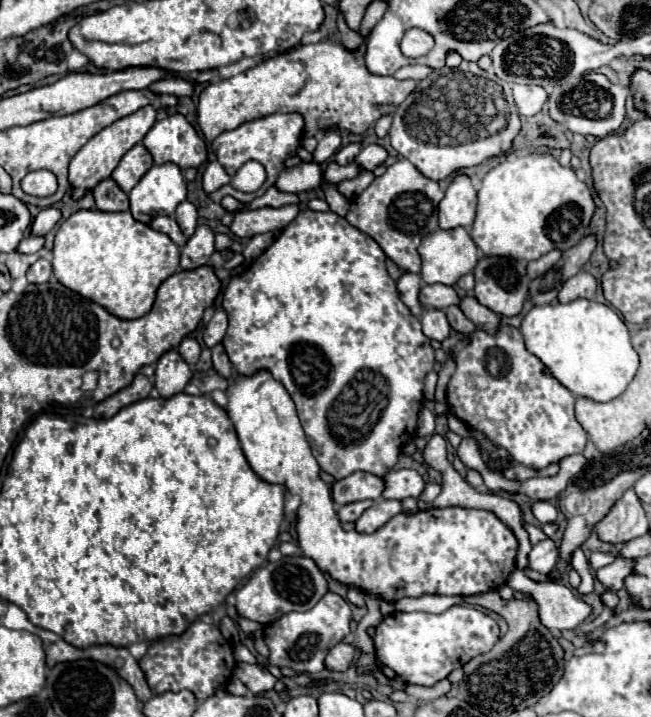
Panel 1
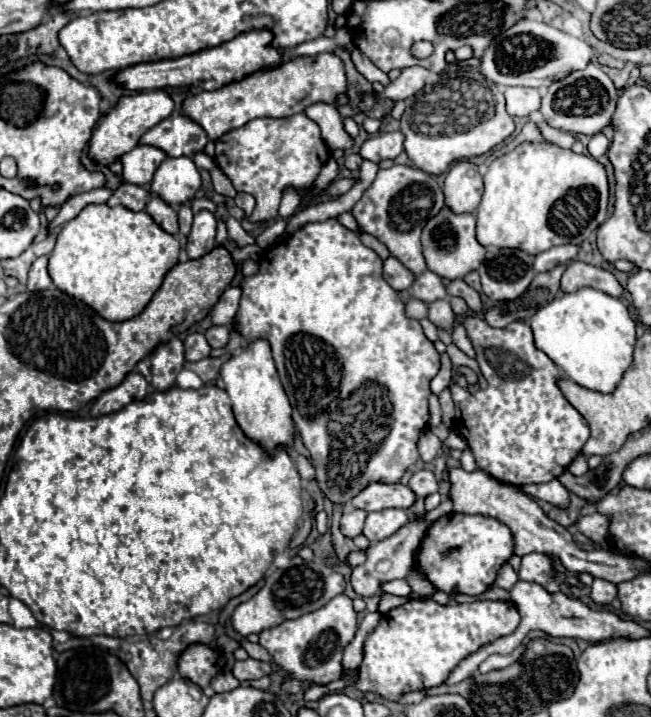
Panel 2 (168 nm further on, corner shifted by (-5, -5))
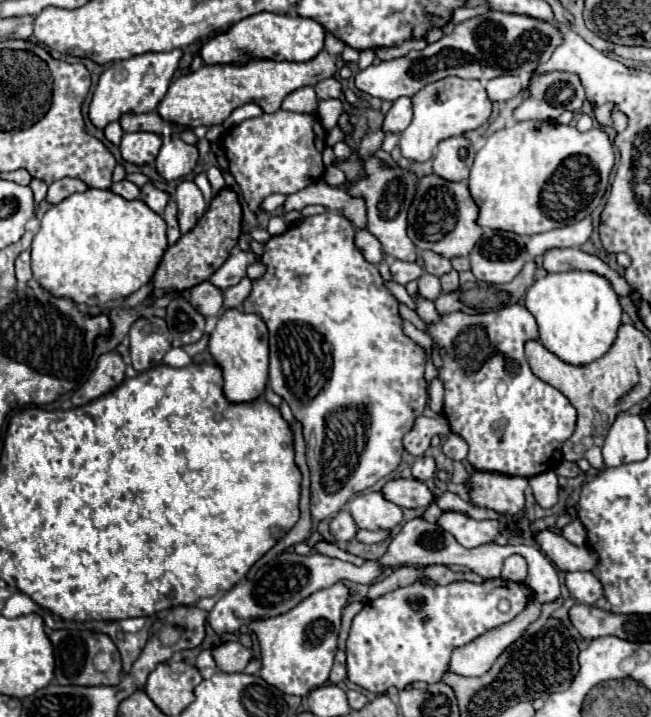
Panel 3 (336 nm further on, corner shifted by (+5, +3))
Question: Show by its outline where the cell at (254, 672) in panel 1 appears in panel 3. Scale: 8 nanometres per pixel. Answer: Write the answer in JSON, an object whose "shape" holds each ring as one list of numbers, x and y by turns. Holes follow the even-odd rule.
{"shape":[[228,642,212,652,216,666,222,672,244,672,244,668,254,658,252,648,244,648,240,642]]}

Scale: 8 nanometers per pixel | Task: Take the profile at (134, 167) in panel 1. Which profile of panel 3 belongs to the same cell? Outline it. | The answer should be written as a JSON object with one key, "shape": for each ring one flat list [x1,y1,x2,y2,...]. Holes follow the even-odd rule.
{"shape":[[134,132,122,136,120,150,124,162,134,166,146,166,146,164,154,164,160,146,162,146,162,138,158,134]]}

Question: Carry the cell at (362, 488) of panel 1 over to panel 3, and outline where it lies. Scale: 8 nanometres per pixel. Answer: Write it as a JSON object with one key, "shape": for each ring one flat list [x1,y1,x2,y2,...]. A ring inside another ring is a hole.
{"shape":[[388,480,380,492,384,494,384,498,398,504,400,508,426,508,434,500,428,486,420,480]]}

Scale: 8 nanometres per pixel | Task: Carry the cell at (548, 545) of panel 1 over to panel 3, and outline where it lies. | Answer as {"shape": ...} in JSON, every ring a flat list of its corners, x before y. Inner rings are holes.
{"shape":[[512,554,504,560,502,566,502,578,512,580,512,582,524,582,528,576,528,564,526,558,520,554]]}

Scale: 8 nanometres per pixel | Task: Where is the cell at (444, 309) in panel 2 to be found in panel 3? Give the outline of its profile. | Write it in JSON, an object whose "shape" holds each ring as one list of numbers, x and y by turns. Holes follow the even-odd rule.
{"shape":[[424,274,420,280,418,280,418,290,420,290,420,296,426,298,426,300,436,300,440,294,442,294,442,288,440,288,440,280,432,274]]}

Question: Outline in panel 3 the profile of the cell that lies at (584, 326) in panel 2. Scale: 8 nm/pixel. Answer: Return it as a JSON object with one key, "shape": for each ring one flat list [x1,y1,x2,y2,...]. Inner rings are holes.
{"shape":[[560,272,538,278,526,292,524,306,536,318,540,344,570,366,586,366,602,358,616,340,622,324,622,306,618,294,604,276,594,272]]}

